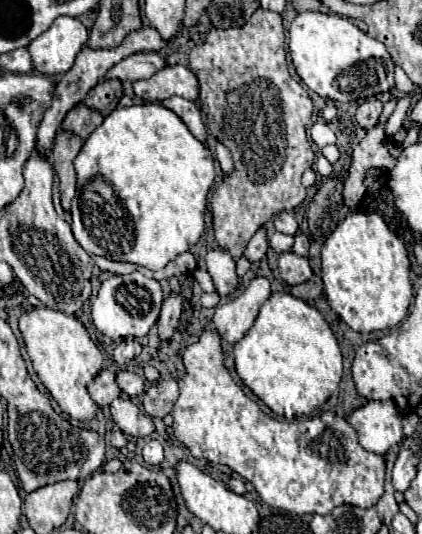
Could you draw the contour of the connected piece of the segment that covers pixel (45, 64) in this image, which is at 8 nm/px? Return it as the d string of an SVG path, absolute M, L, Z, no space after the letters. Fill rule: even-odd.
M56 17L52 27L28 45L34 69L44 75L66 73L86 41L88 31L78 19Z

